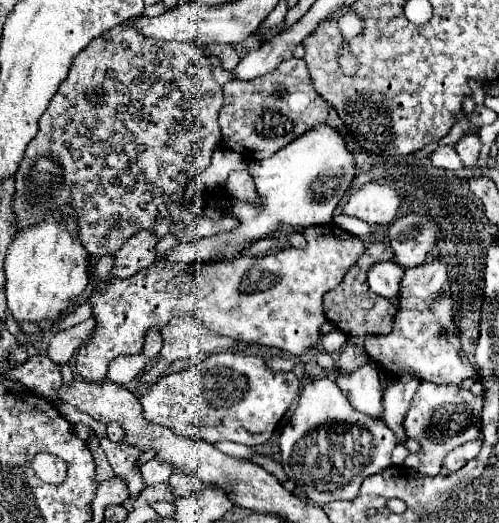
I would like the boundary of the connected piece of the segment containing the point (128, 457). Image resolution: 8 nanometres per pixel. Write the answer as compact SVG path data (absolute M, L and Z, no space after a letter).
M99 426L95 432L97 432L99 440L101 440L101 448L105 450L107 460L113 466L115 474L121 476L121 478L125 478L127 484L129 484L131 496L137 496L145 488L143 478L141 478L141 474L137 470L137 464L135 464L137 458L141 456L141 452L139 450L133 450L131 446L125 446L123 442L111 442L107 438L105 426Z

